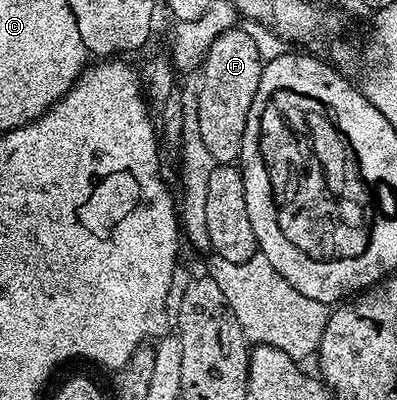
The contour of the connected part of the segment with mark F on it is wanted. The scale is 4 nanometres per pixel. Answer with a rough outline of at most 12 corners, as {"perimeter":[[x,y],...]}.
{"perimeter":[[223,30],[199,71],[199,130],[218,164],[240,157],[264,62]]}

